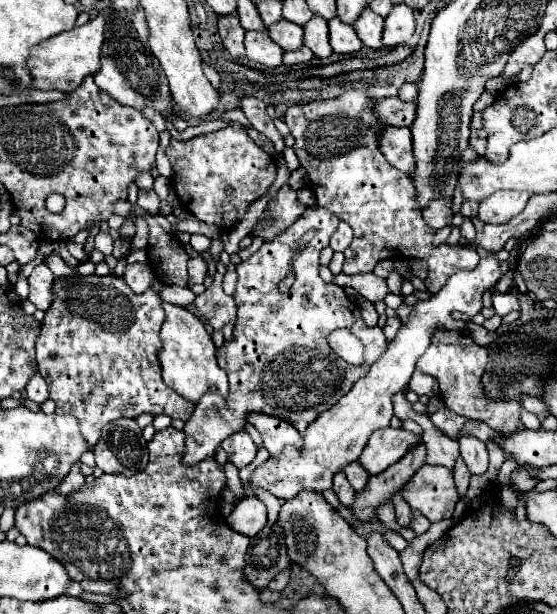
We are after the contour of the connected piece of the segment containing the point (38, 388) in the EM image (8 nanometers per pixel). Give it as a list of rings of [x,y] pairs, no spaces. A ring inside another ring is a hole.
[[[40,375],[32,377],[32,381],[26,385],[26,393],[28,393],[30,401],[40,405],[40,403],[44,403],[48,399],[48,385]]]

